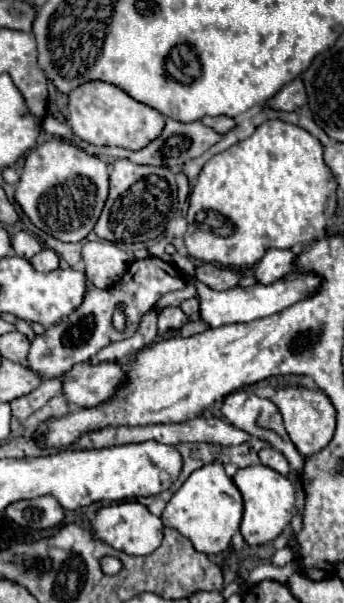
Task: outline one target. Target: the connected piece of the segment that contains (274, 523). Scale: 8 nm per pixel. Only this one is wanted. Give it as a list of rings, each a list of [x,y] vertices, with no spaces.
[[[256,464],[256,466],[238,470],[234,474],[234,484],[238,486],[238,490],[244,496],[244,516],[242,516],[242,524],[240,524],[240,532],[242,532],[244,540],[250,546],[272,542],[290,524],[290,520],[294,516],[296,498],[294,498],[292,482],[268,466]]]

